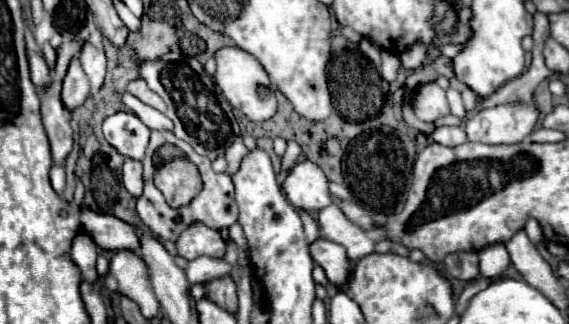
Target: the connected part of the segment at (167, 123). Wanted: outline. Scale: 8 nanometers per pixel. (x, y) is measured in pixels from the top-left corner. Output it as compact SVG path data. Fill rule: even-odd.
M129 92L123 94L123 104L151 130L169 130L173 132L173 122L159 110L153 110L151 106L145 106L137 98L133 98Z

